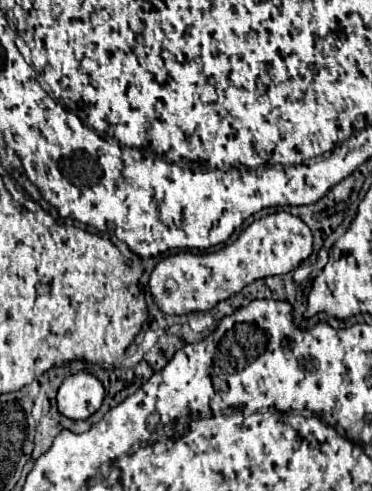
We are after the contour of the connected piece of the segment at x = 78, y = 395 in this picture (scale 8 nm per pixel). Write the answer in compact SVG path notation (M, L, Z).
M79 372L65 378L61 384L57 392L57 410L71 420L87 420L99 410L103 398L103 384L95 376Z

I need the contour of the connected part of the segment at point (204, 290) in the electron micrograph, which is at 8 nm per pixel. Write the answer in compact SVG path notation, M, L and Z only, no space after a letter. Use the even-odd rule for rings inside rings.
M275 212L255 220L239 234L233 244L225 246L223 250L211 254L181 252L163 258L151 272L149 290L155 304L165 314L207 312L221 300L227 300L243 286L259 278L295 270L303 260L311 256L311 244L313 232L301 218L287 212Z

